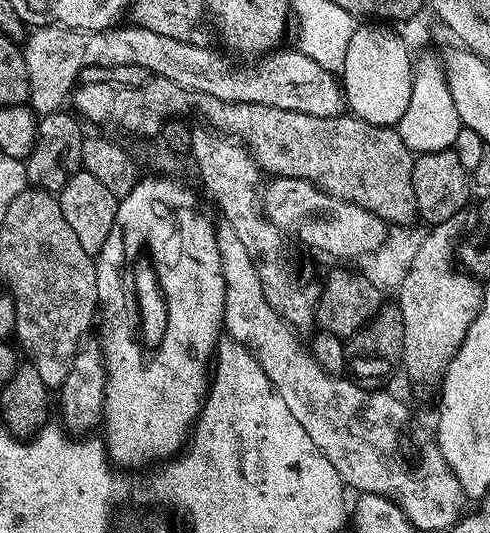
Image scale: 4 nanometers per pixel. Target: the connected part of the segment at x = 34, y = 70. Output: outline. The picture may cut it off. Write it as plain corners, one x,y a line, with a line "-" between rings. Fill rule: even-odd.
122,24
109,29
70,29
66,25
31,28
22,50
24,63
28,67
30,108
39,115
59,112
65,106
62,105
65,101
67,104
84,67
135,65
144,67
153,76
172,79
185,89
216,95
216,99
260,103
317,117
337,117
343,112
344,94
339,78
293,48
284,53
271,52
256,69
231,69
224,58
213,53
206,45
180,43
180,39
156,35
156,31
148,31
139,25
-
294,65
298,68
295,77

